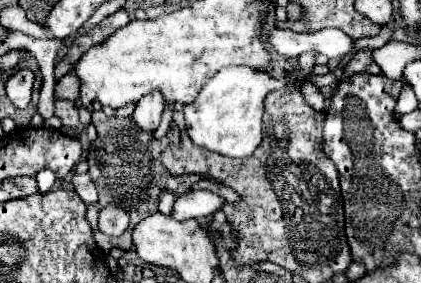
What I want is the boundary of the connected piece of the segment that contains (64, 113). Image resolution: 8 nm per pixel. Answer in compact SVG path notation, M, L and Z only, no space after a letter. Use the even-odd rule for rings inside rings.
M58 99L58 103L56 103L56 117L60 117L60 119L62 119L64 127L74 129L76 137L80 137L80 135L82 135L84 125L80 123L80 119L78 119L78 109L74 107L74 103L72 103L72 101L62 101L62 99Z

